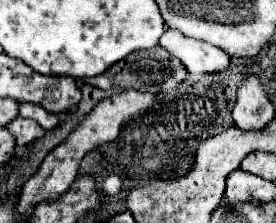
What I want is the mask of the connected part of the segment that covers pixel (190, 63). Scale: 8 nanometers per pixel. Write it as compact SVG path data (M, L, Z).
M171 27L165 29L159 45L173 57L179 57L187 73L215 73L229 67L229 57L221 49L217 49L215 45L207 45L207 41L183 37L183 33Z

